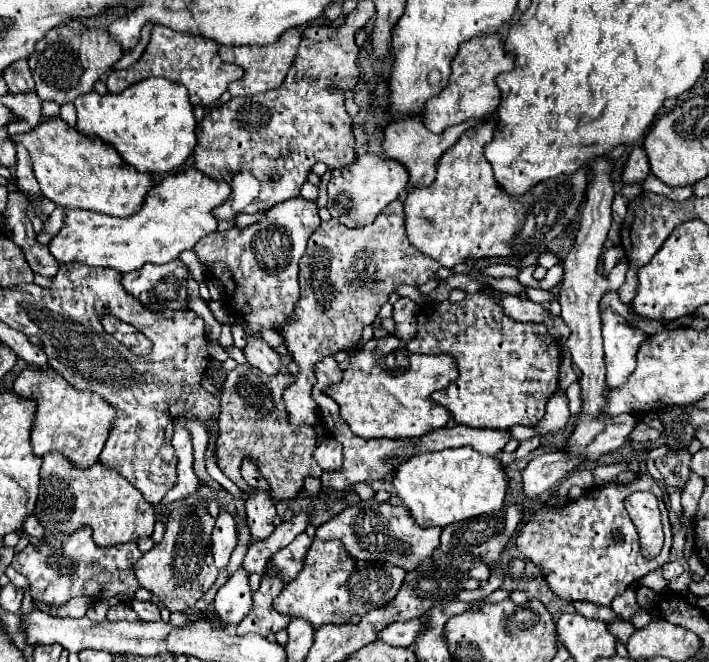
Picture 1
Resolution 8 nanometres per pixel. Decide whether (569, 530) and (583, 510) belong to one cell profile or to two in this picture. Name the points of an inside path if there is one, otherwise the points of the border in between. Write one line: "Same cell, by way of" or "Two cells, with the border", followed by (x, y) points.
Same cell, by way of (569, 526)

